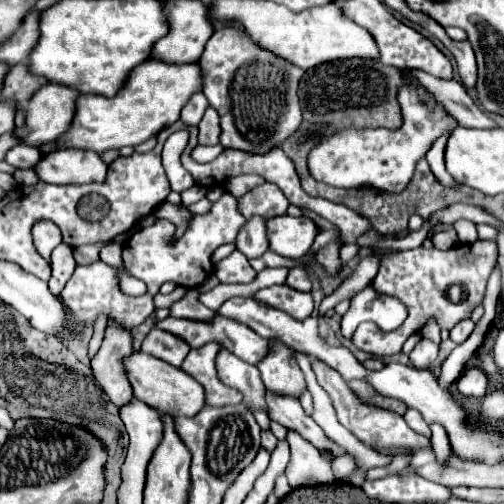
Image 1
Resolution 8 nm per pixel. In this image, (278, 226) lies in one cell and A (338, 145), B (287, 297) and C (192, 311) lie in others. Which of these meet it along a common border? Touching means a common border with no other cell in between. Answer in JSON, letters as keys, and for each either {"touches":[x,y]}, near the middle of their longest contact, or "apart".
{"A":"apart","B":"apart","C":"apart"}

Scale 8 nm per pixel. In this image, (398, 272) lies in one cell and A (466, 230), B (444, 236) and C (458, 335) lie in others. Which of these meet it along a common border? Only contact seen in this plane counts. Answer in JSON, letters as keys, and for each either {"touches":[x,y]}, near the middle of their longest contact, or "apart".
{"A":{"touches":[468,243]},"B":{"touches":[446,249]},"C":{"touches":[459,321]}}

